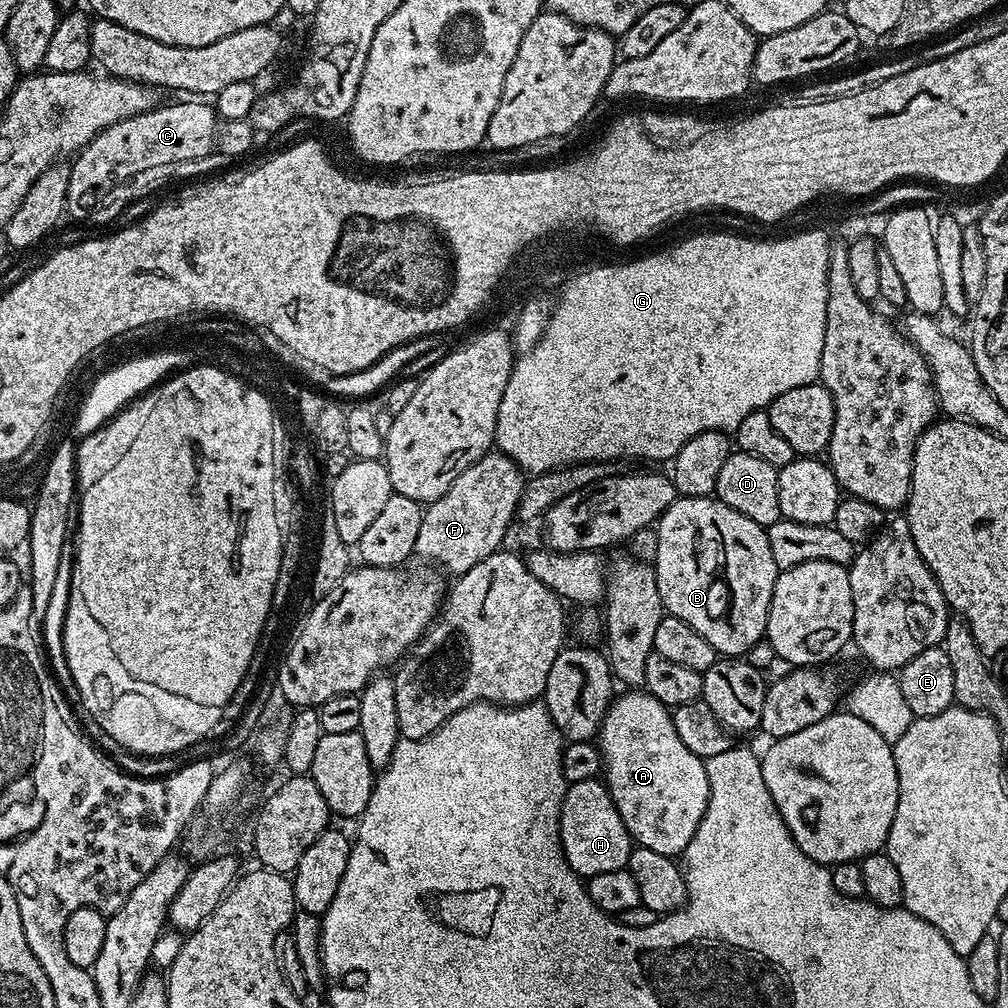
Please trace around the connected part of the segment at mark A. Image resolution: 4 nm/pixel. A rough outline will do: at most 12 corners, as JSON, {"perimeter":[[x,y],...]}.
{"perimeter":[[647,690],[598,747],[639,847],[676,858],[708,809],[704,760]]}

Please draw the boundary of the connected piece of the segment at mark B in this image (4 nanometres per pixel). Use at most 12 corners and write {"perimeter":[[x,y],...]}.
{"perimeter":[[715,495],[659,516],[665,613],[721,657],[765,639],[766,529]]}

